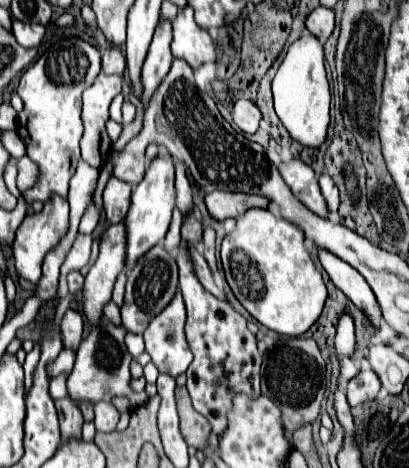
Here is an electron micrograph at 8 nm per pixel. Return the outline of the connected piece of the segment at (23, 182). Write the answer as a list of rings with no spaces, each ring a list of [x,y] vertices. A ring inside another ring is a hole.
[[[28,156],[20,158],[18,160],[18,178],[16,178],[16,186],[20,192],[28,190],[34,182],[36,182],[36,174],[38,174],[38,168],[34,162],[30,162]]]

